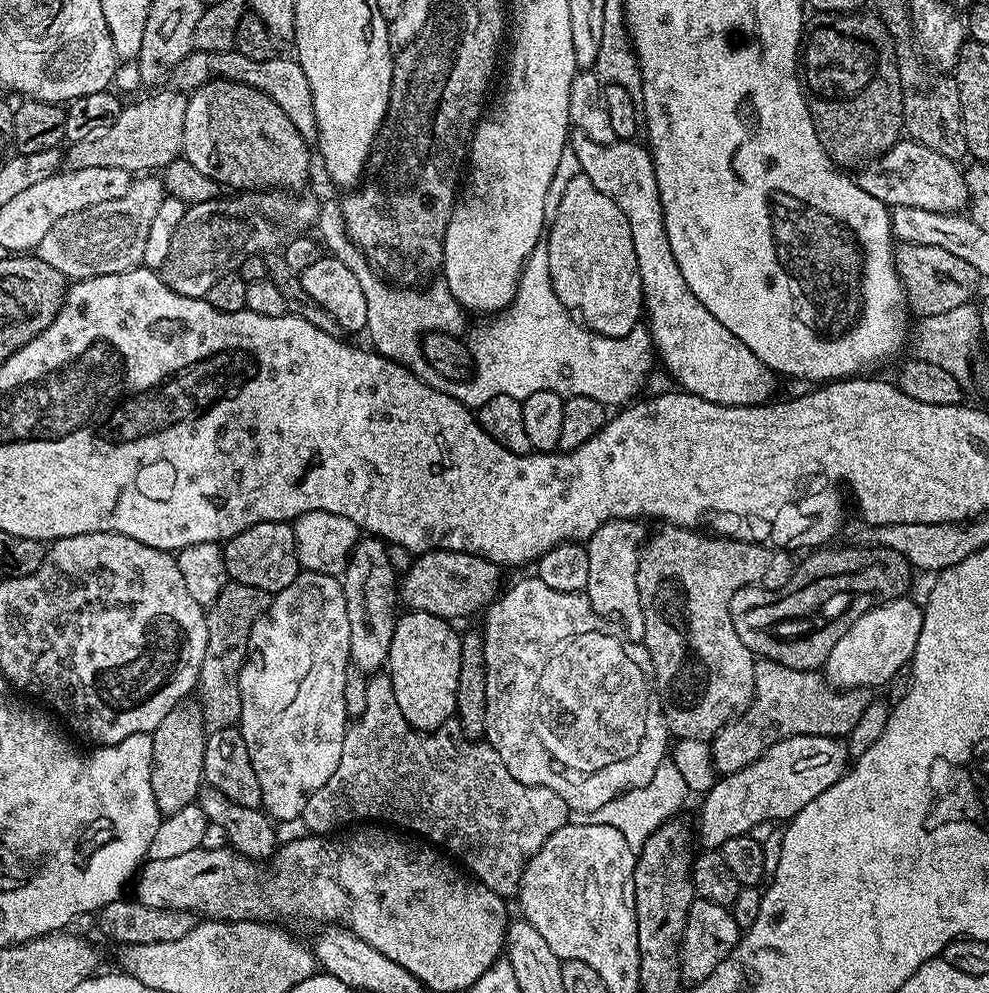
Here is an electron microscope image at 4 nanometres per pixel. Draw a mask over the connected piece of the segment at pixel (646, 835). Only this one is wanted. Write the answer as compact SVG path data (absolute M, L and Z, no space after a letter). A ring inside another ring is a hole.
M666 758L654 770L654 778L646 782L646 786L629 788L620 796L615 796L606 806L598 806L598 810L575 813L574 820L577 824L589 824L590 826L614 826L614 830L622 833L622 838L630 842L633 850L644 847L644 843L662 827L666 821L679 817L680 807L690 797L690 789L686 786L686 778L678 771L678 766L670 758Z

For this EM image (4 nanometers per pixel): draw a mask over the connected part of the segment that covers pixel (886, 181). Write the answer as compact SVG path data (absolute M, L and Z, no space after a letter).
M901 138L893 148L887 148L881 156L863 165L864 173L858 176L858 183L866 194L892 208L918 206L920 210L963 213L969 207L968 184L964 172L956 168L959 168L957 161L934 154L934 150L916 140Z

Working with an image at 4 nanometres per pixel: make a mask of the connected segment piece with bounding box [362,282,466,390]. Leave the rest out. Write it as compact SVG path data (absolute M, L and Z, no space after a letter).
M365 282L362 286L362 291L366 294L366 322L368 323L366 336L372 339L371 347L388 360L397 360L398 363L412 371L422 382L432 385L433 388L447 389L450 384L449 380L442 378L442 374L438 374L438 370L434 370L434 366L430 366L430 362L426 362L420 342L430 332L445 332L451 336L460 336L465 331L465 308L456 301L454 294L450 294L450 290L446 286L440 288L439 308L436 305L436 296L432 292L420 292L424 290L417 290L412 286L397 286L391 282L380 283L384 284Z

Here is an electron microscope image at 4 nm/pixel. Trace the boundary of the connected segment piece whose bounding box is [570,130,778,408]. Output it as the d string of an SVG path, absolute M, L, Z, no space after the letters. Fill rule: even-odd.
M573 131L570 136L570 147L578 154L578 162L583 176L590 178L606 198L610 198L626 214L626 222L630 222L630 238L634 238L634 254L638 258L640 285L644 288L644 312L646 327L652 333L655 355L668 367L668 372L677 380L679 387L698 398L706 398L706 402L718 402L726 407L750 406L751 404L767 404L777 395L777 373L771 372L746 346L746 342L738 342L702 302L686 286L686 278L682 278L682 270L678 270L678 262L674 262L674 250L670 250L670 242L666 234L666 222L662 202L658 194L658 178L656 168L652 165L652 153L643 143L636 144L632 140L617 140L614 144L594 142L580 131Z

